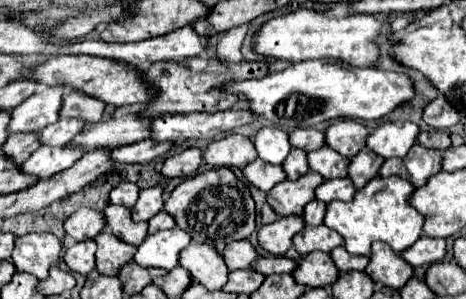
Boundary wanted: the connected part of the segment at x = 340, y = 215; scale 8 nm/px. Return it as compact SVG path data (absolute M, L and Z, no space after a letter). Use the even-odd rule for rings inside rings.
M375 177L355 193L351 203L331 201L327 205L325 225L345 239L345 249L351 255L369 255L373 241L383 241L391 245L393 251L401 253L423 235L425 217L409 203L413 191L415 187L401 177Z

